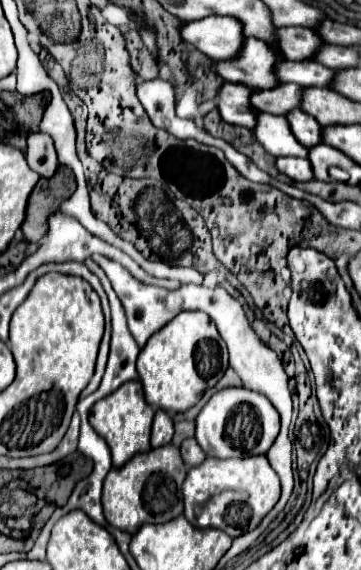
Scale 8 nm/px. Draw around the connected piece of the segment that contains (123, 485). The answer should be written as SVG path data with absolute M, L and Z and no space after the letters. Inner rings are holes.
M165 445L151 449L147 453L137 453L123 467L109 471L103 483L103 513L109 525L135 533L145 523L165 523L183 513L181 485L187 475L187 465L183 463L179 449L175 445Z

